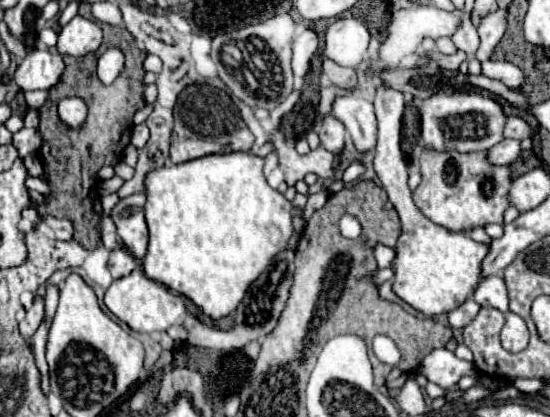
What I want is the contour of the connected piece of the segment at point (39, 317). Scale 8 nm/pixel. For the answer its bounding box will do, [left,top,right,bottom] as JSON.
[19,299,45,341]

